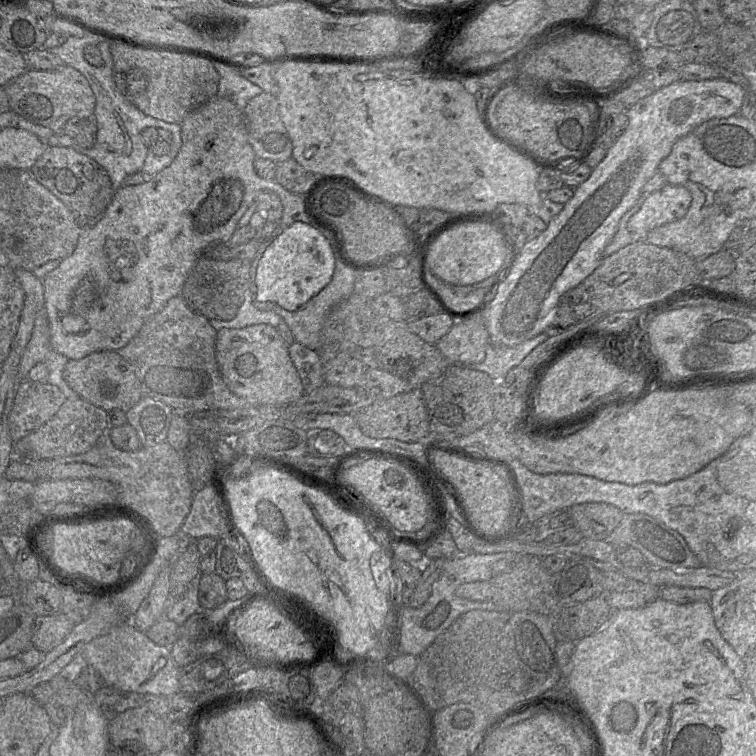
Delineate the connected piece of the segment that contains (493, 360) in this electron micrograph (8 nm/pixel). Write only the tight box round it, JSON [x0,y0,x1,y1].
[463,332,548,381]

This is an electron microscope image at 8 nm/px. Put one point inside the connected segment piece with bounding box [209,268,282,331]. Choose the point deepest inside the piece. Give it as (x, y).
(248, 314)

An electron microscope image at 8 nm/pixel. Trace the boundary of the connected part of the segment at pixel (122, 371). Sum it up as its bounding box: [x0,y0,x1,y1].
[63,351,142,413]

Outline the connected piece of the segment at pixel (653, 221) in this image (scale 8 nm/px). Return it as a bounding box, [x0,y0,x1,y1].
[628,183,692,241]

